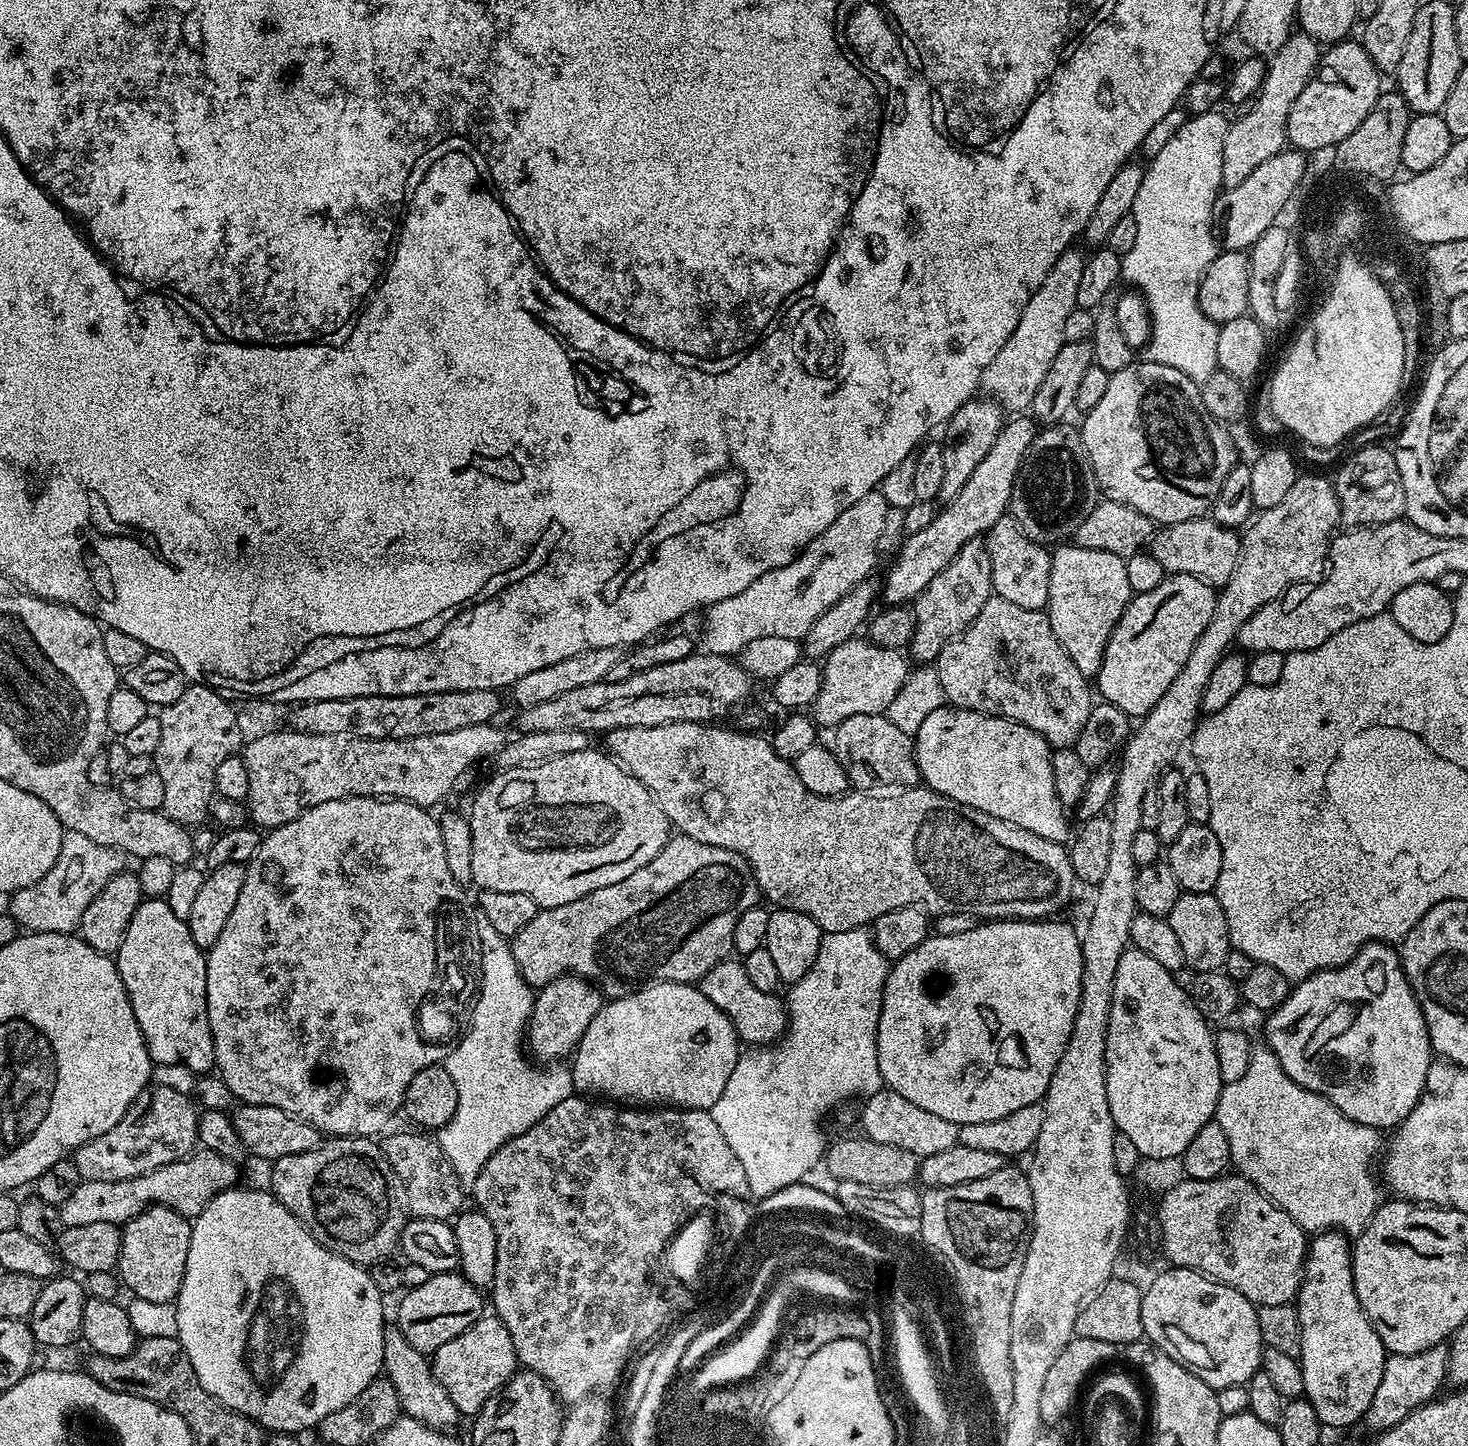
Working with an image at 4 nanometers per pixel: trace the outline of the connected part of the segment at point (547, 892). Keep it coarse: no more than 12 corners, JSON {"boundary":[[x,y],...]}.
{"boundary":[[607,751],[497,771],[472,884],[566,906],[670,839]]}

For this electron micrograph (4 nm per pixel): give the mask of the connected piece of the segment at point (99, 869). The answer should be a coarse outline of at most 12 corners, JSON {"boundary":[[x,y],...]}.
{"boundary":[[65,831],[58,862],[11,893],[29,933],[75,933],[125,853]]}

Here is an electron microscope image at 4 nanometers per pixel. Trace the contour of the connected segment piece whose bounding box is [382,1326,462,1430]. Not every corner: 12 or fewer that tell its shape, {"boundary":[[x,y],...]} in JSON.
{"boundary":[[385,1327],[383,1375],[403,1415],[441,1430],[460,1411],[431,1359]]}

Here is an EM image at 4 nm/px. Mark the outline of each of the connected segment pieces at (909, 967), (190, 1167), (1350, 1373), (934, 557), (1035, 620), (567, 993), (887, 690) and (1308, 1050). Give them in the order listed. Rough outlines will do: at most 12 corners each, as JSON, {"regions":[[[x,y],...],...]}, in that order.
{"regions":[[[1060,918],[888,970],[885,1085],[958,1125],[1041,1103],[1080,1005]],[[193,1151],[122,1182],[81,1180],[65,1228],[121,1226],[153,1204],[194,1218],[237,1165]],[[1313,1235],[1294,1307],[1321,1425],[1363,1421],[1386,1349],[1352,1244]],[[1028,414],[1005,423],[962,494],[911,533],[882,580],[904,606],[1005,516],[1034,442]],[[995,594],[936,656],[951,707],[1075,745],[1094,692]],[[571,974],[535,993],[526,1044],[540,1062],[571,1057],[602,993]],[[868,638],[824,657],[817,725],[887,713],[903,651]],[[1393,945],[1299,981],[1266,1046],[1395,1130],[1434,1062]]]}

